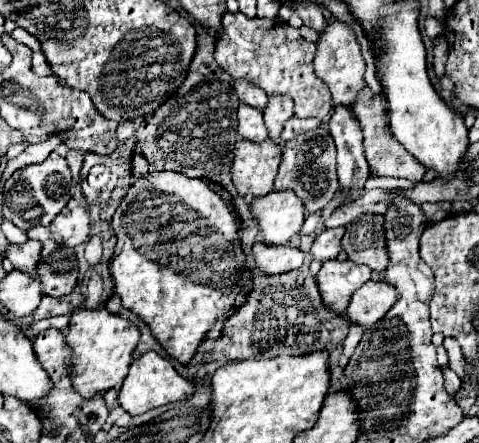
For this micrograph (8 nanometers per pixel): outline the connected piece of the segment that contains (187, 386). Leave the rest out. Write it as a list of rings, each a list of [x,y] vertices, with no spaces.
[[[146,352],[130,364],[130,372],[124,378],[118,400],[126,412],[130,412],[132,416],[138,416],[138,414],[144,414],[148,410],[154,410],[154,408],[160,408],[166,404],[186,402],[190,396],[192,396],[192,382],[188,378],[180,376],[176,372],[176,368],[166,358],[162,358],[160,354]]]

